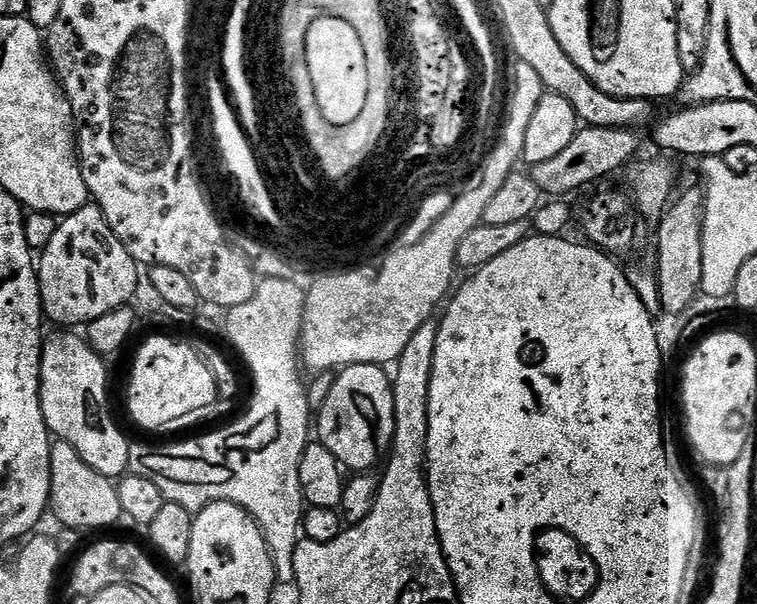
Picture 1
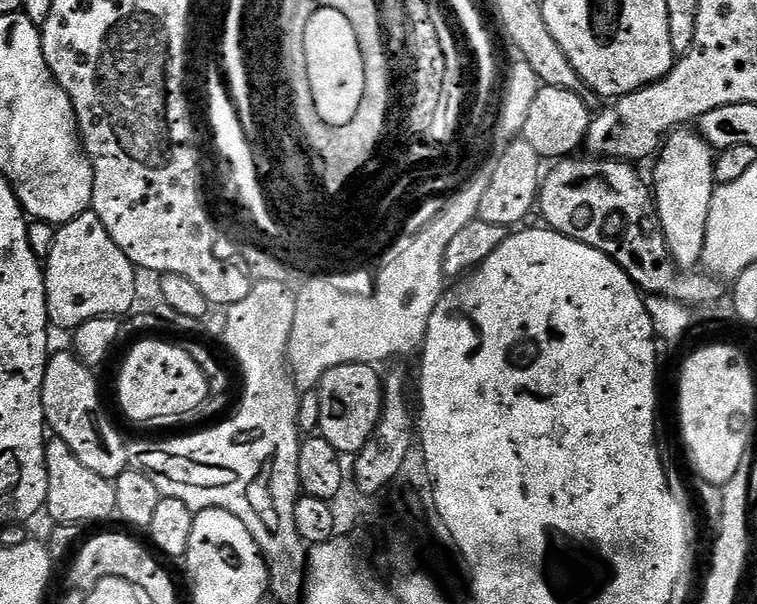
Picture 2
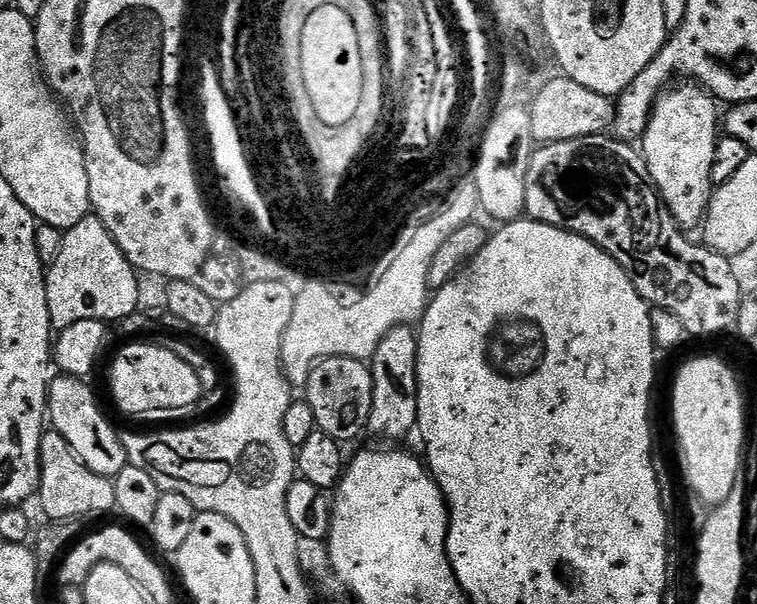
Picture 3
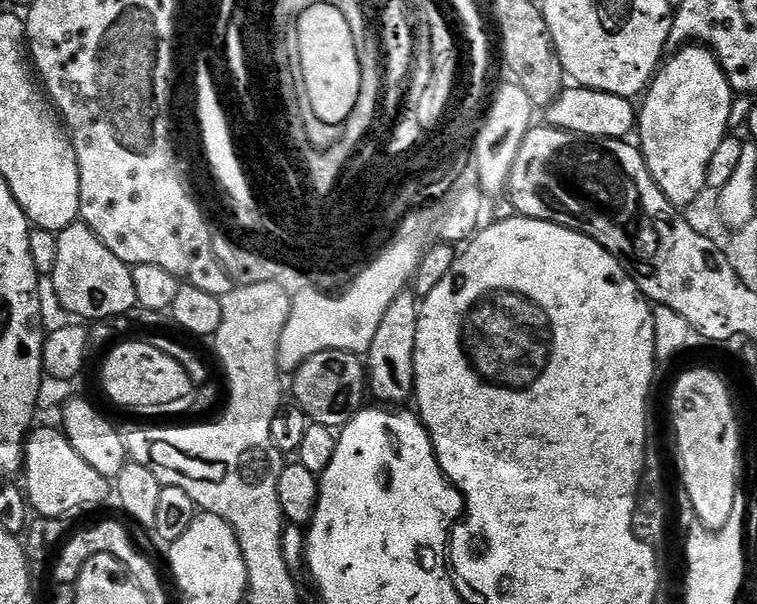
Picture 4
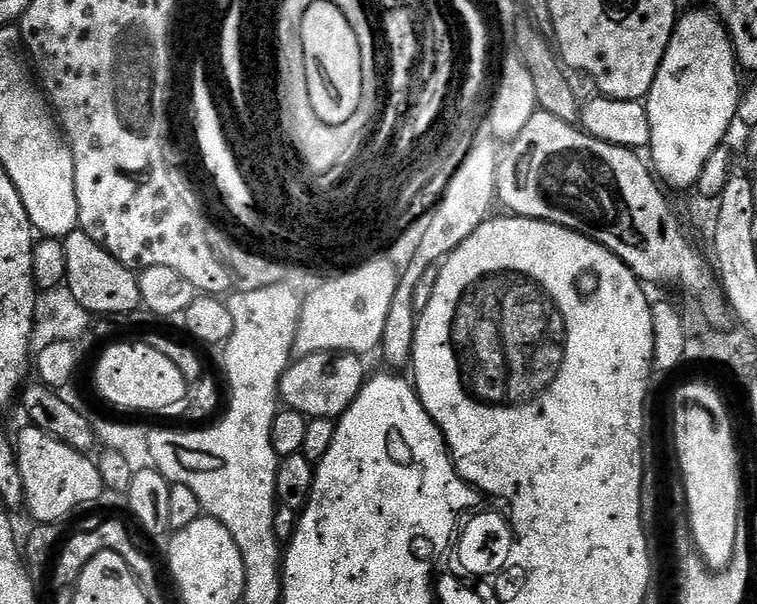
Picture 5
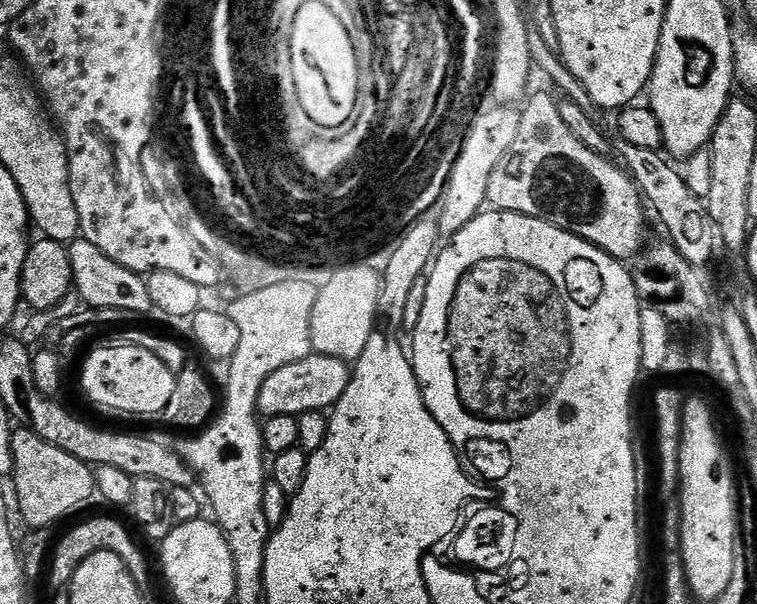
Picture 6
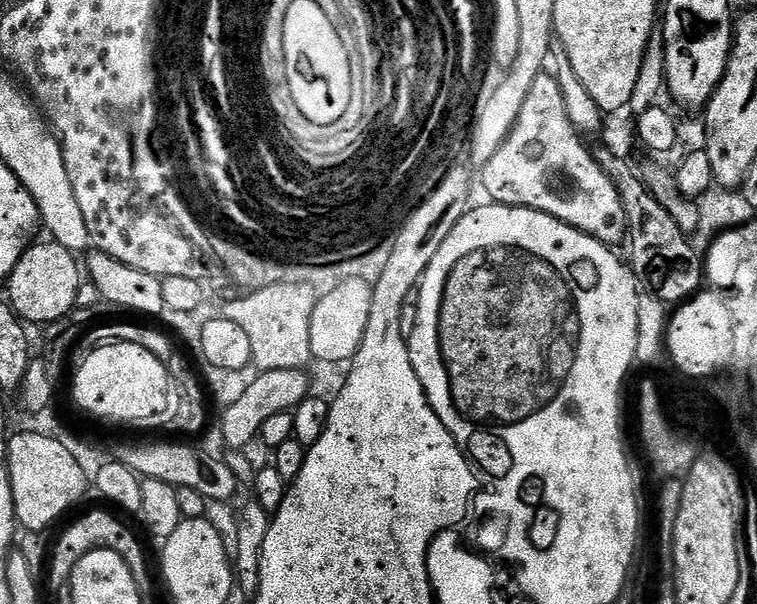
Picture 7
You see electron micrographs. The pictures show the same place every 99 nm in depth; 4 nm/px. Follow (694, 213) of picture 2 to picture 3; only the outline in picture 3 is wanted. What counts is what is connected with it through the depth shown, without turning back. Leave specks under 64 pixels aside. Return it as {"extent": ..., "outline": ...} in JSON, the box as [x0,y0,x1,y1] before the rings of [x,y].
{"extent":[642,86,722,230],"outline":[[[688,86],[692,88],[676,88],[663,93],[662,99],[657,103],[656,107],[652,110],[652,116],[648,120],[648,128],[645,130],[642,137],[642,155],[646,166],[650,170],[650,178],[653,184],[656,186],[657,192],[660,194],[661,200],[664,201],[664,206],[670,210],[670,214],[676,219],[677,224],[685,230],[691,230],[696,223],[703,221],[708,215],[708,203],[712,201],[712,193],[714,191],[714,185],[712,183],[712,167],[714,166],[714,150],[716,149],[716,141],[718,139],[718,129],[722,124],[722,112],[718,107],[718,101],[715,96],[709,94],[707,91],[701,90],[696,86]]]}

